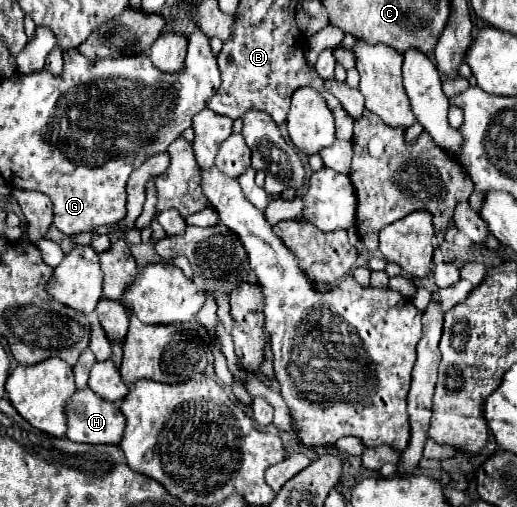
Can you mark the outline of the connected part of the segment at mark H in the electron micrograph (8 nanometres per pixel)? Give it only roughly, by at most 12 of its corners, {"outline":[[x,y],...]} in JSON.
{"outline":[[91,389],[69,403],[65,437],[117,445],[125,417]]}

